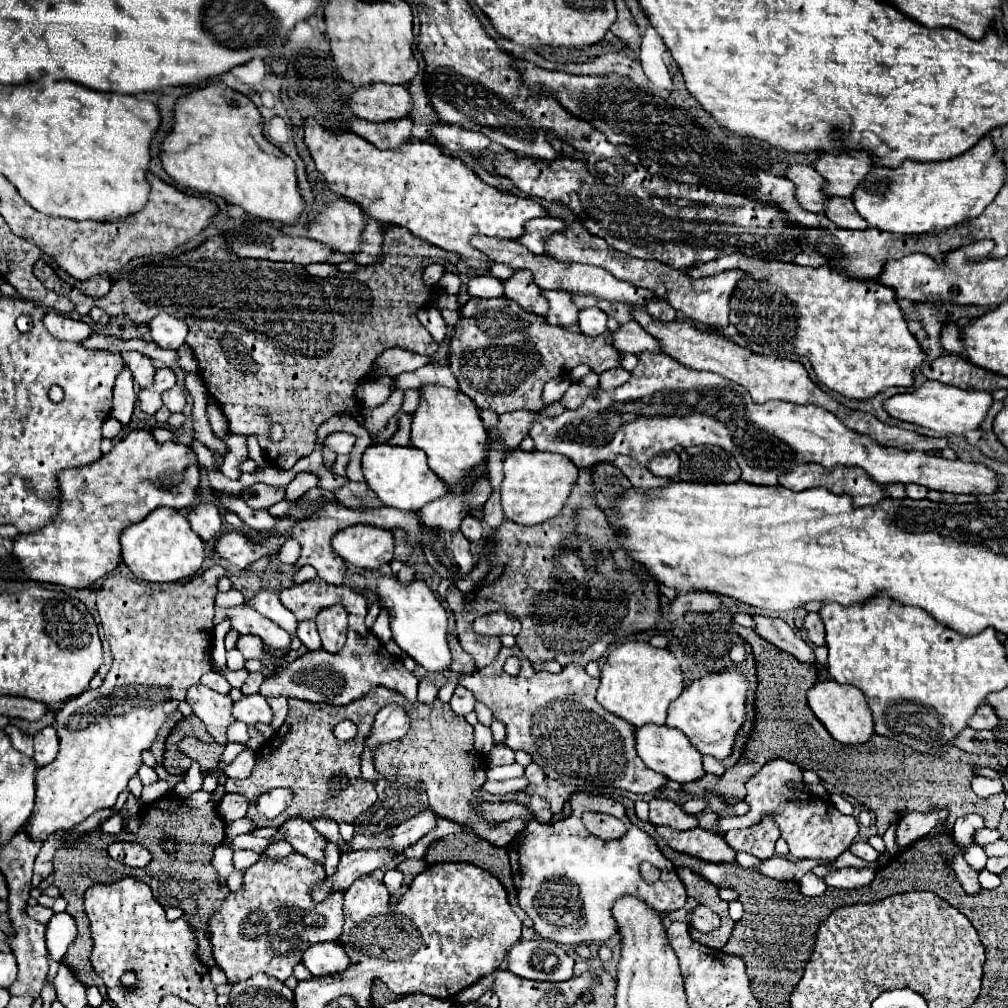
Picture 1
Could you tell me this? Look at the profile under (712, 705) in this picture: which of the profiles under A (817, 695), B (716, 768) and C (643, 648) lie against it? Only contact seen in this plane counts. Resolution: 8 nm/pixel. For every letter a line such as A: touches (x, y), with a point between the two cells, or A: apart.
A: apart
B: touches (712, 758)
C: touches (672, 701)

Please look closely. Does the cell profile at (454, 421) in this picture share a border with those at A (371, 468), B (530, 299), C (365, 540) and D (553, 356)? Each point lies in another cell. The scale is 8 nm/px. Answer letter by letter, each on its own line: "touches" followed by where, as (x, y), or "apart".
A: touches (427, 462)
B: apart
C: apart
D: touches (469, 398)

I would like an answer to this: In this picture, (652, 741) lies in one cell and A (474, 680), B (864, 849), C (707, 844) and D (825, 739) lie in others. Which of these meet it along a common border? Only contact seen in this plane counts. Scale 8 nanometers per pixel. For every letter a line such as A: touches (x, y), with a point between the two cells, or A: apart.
A: touches (643, 760)
B: apart
C: apart
D: touches (694, 779)

